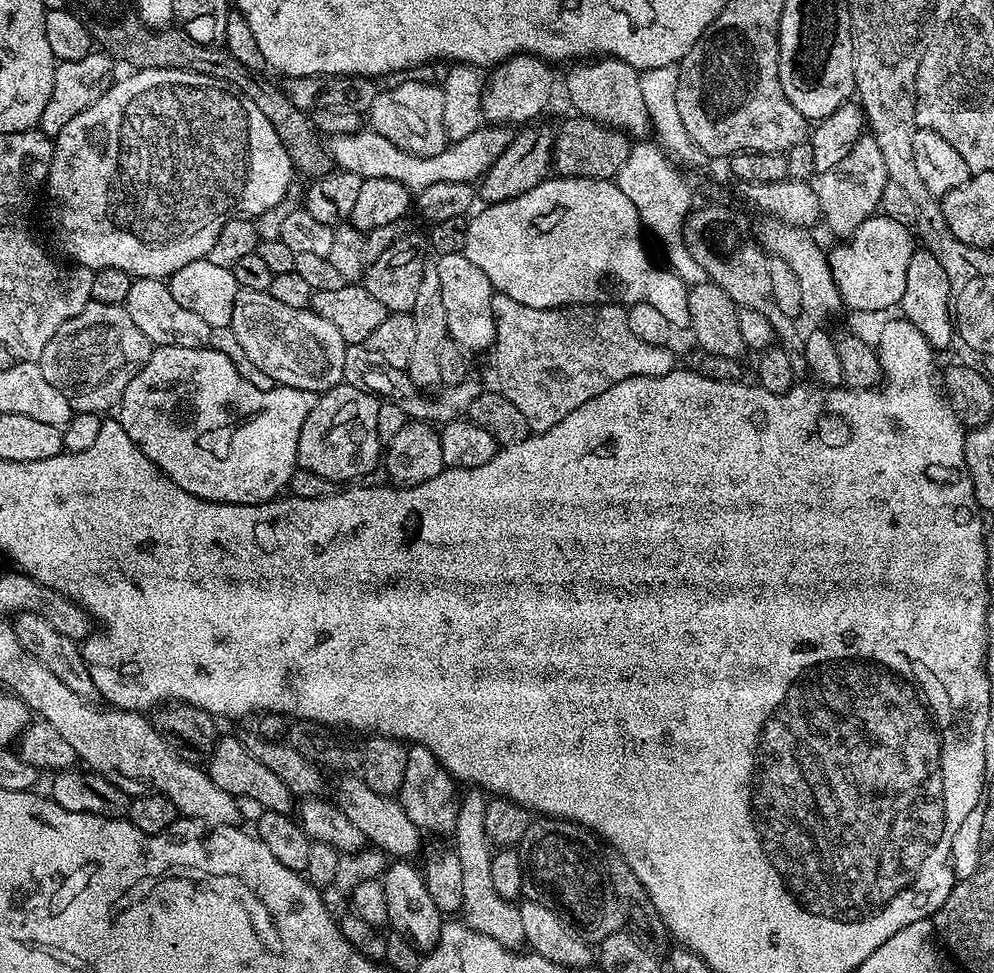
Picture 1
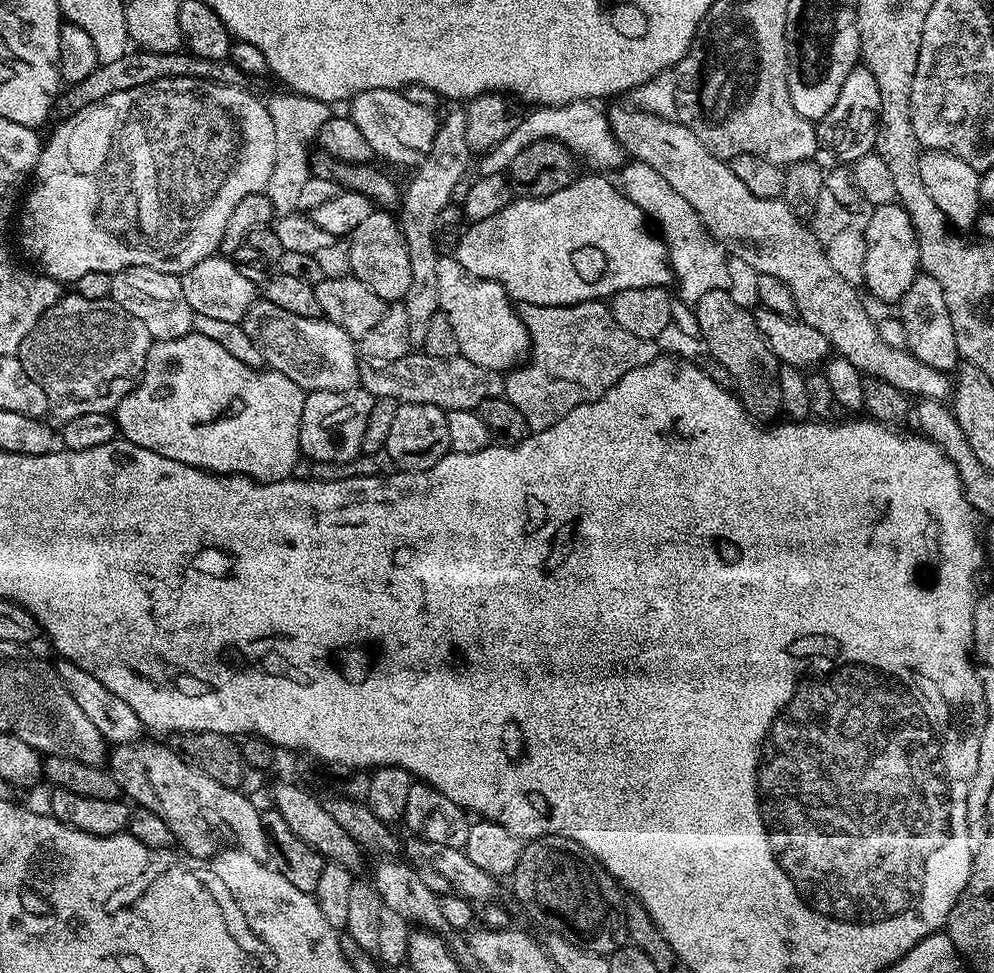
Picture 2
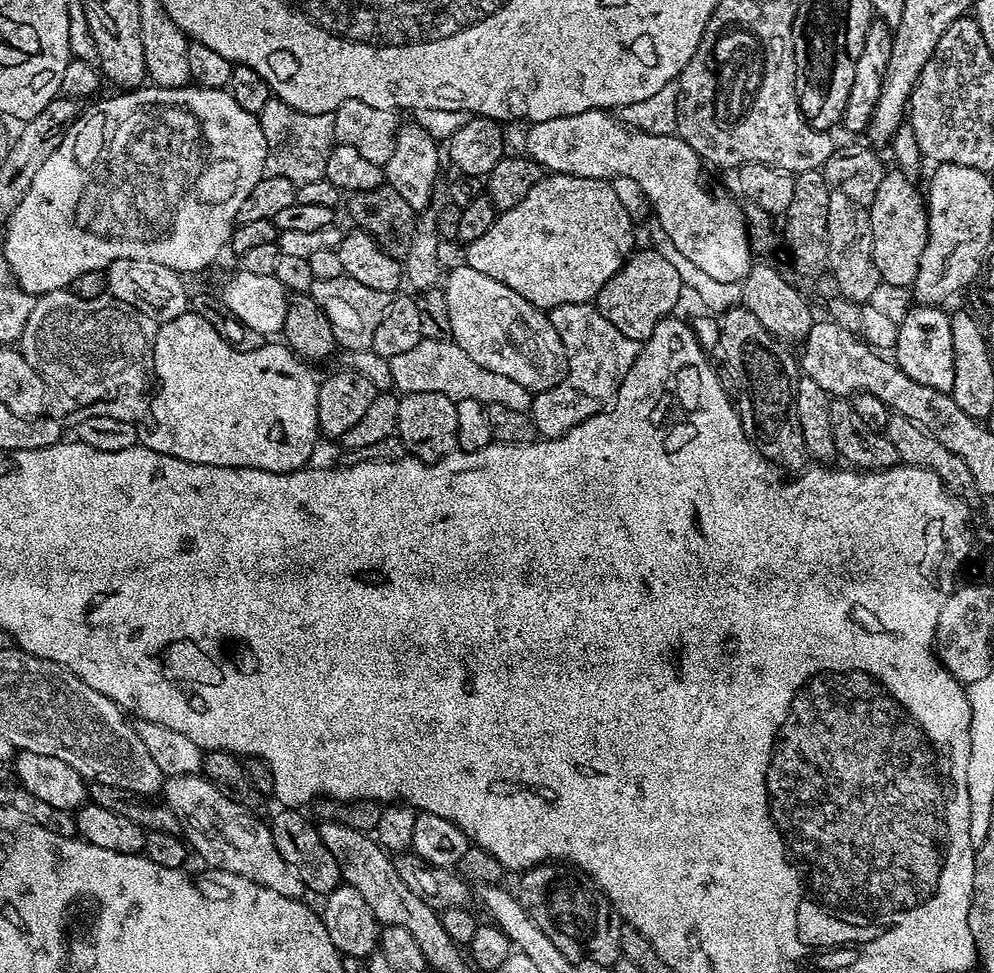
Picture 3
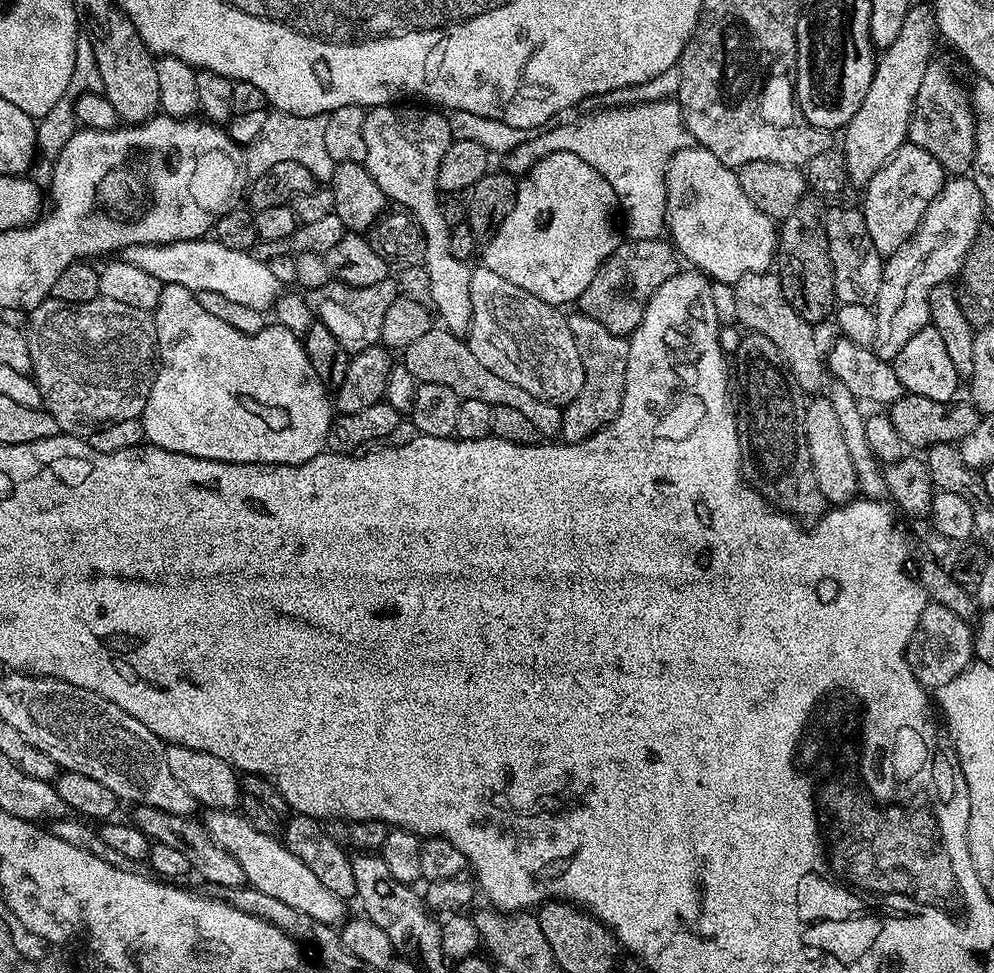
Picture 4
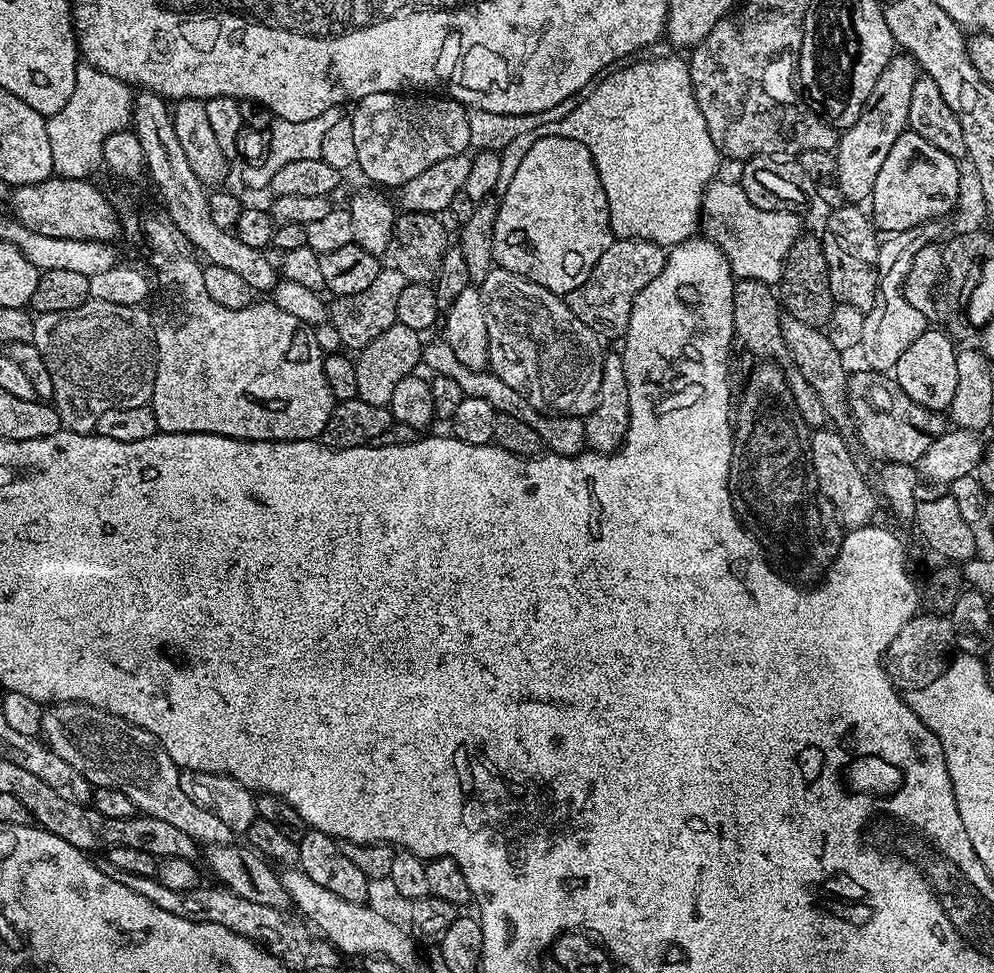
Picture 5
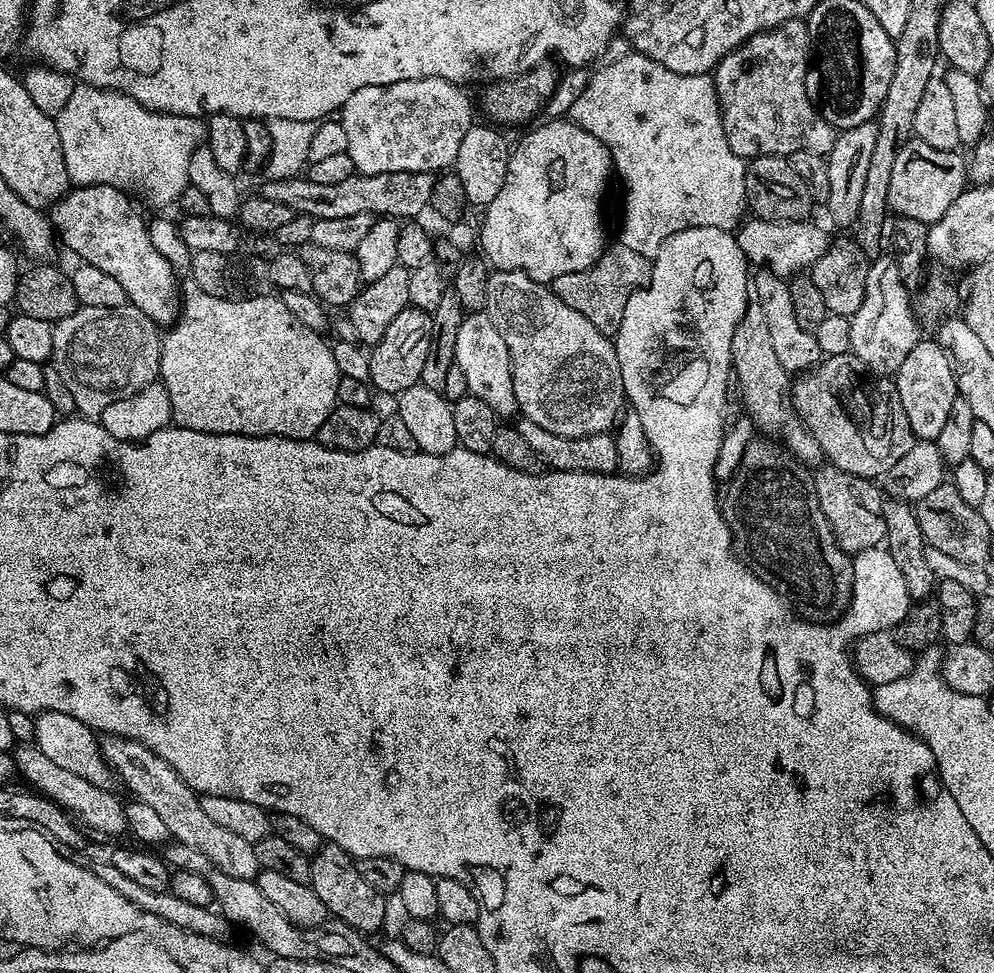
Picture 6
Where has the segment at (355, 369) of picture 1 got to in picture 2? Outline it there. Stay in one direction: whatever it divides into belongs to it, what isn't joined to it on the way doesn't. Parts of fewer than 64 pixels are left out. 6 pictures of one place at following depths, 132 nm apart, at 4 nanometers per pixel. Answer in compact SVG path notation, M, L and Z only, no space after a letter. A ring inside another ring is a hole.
M413 350L394 362L372 362L361 367L360 384L377 398L390 398L401 404L426 402L430 406L443 408L447 413L476 410L482 402L486 402L486 398L504 395L504 376L501 373L474 366L474 362L462 355L447 360L429 356L423 350Z

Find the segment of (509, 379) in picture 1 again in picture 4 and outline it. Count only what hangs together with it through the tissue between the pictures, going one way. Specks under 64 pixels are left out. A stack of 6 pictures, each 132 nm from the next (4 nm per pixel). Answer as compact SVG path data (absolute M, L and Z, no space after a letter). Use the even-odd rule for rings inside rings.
M582 311L575 315L568 316L568 325L570 334L574 334L574 342L578 342L578 354L582 354L584 381L578 398L562 408L559 439L565 444L580 444L616 417L622 406L628 361L628 340L625 337L610 334L602 322L594 322L594 318Z

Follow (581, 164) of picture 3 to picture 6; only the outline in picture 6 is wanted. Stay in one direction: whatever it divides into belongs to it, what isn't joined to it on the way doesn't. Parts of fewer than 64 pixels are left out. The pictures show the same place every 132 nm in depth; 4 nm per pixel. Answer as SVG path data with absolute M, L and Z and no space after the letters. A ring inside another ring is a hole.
M748 218L739 225L735 237L742 254L748 259L749 265L763 266L769 272L791 278L811 269L812 265L816 264L818 258L822 258L822 254L826 254L828 249L830 235L828 236L827 230L812 223L811 219L762 220Z

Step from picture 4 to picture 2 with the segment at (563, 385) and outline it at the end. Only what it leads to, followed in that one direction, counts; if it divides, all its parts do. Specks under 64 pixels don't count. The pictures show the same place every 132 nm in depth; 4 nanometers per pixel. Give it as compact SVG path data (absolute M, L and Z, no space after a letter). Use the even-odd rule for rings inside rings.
M441 255L438 262L438 298L440 299L440 311L446 318L450 318L450 326L454 326L460 355L474 362L474 366L482 366L489 368L492 372L504 374L517 367L529 355L528 331L524 323L520 321L520 313L514 307L512 297L506 294L506 290L498 282L470 275L457 262L455 255Z

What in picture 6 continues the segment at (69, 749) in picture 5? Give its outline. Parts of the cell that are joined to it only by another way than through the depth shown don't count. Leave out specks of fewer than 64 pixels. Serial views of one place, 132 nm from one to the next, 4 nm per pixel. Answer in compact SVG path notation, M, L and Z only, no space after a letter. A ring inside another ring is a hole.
M105 735L98 745L105 764L114 770L119 783L121 780L132 791L131 795L135 799L146 802L146 806L152 807L162 817L162 823L166 825L169 837L175 843L194 846L194 850L206 854L206 858L210 858L210 862L214 862L218 870L231 874L233 878L256 879L261 867L258 858L254 858L253 844L216 825L202 810L200 796L193 788L186 786L186 782L172 769L170 762L158 758L158 754L142 746L142 742L125 736Z

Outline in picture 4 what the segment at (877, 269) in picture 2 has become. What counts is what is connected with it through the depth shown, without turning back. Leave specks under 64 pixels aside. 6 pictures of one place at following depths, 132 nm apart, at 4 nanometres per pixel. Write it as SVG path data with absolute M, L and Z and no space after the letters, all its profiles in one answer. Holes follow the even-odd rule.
M911 142L902 145L884 163L882 170L870 178L863 189L862 211L866 230L870 230L870 242L874 242L881 257L891 256L894 250L898 250L898 246L902 246L916 233L924 211L942 190L945 179L946 173L938 158L934 158L934 154L926 154L922 146L914 146Z

